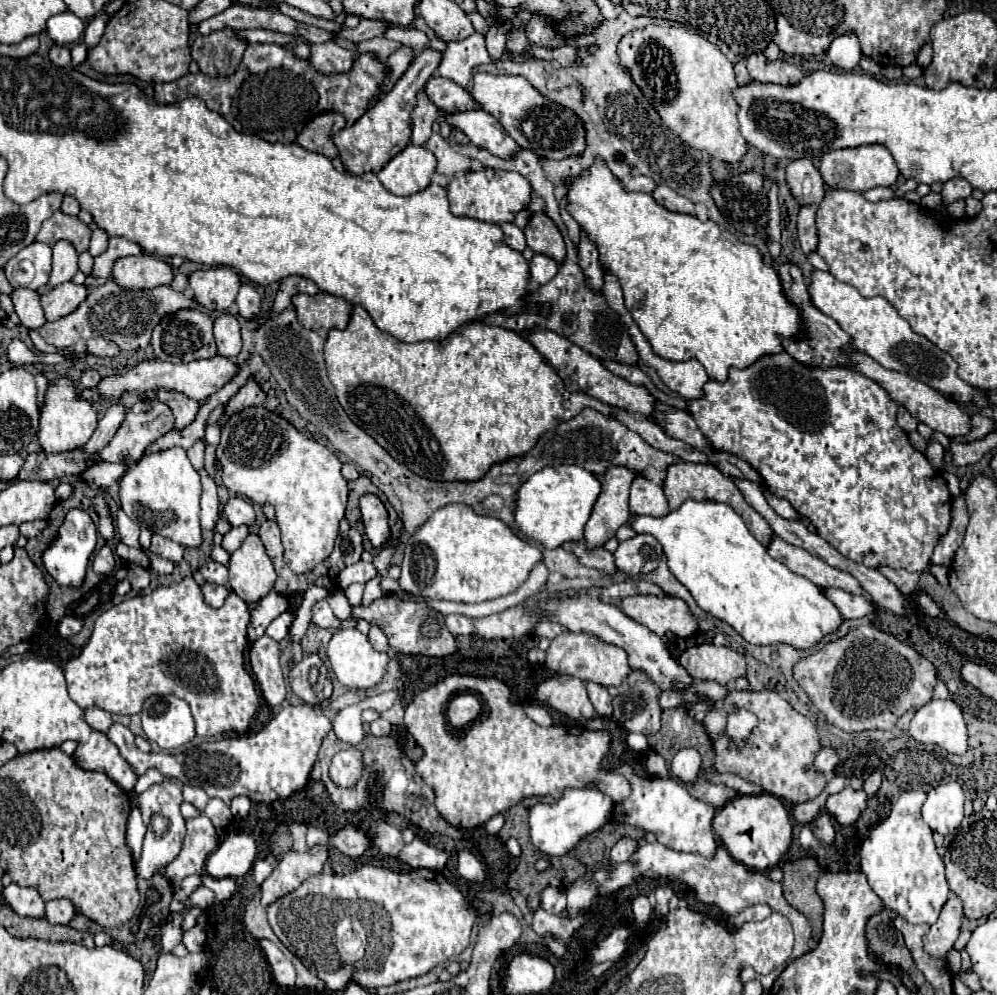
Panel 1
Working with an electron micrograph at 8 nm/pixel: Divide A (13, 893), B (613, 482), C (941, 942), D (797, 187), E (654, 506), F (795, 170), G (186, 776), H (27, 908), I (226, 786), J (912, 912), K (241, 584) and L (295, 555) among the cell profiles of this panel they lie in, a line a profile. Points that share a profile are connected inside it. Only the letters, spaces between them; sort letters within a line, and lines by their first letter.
A H
B
C
D F
E
G I
J
K
L

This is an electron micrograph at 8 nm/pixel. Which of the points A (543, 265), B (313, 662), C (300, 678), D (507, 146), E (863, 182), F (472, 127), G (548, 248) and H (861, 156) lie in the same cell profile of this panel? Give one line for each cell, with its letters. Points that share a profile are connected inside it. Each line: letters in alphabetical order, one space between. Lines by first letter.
A
B C
D F
E H
G

